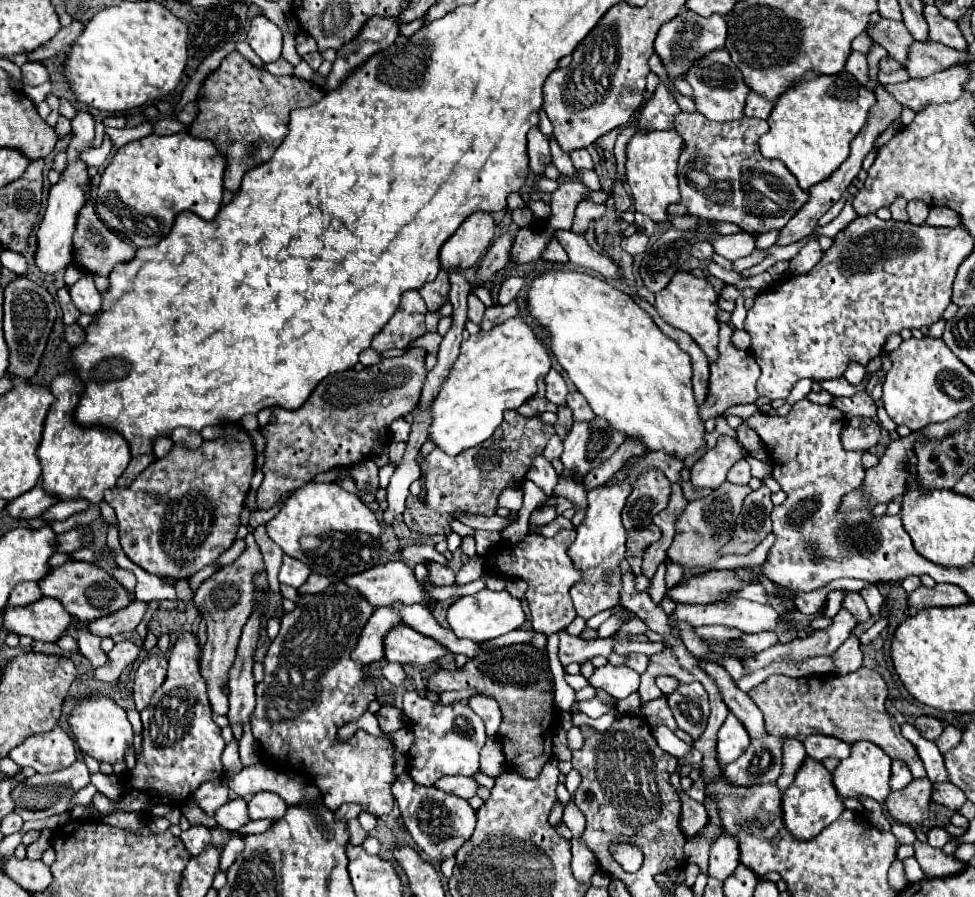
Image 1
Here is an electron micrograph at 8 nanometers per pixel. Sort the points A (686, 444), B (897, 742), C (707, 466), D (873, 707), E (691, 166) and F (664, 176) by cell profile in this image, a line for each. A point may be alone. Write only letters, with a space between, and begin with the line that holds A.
A
B D
C
E
F

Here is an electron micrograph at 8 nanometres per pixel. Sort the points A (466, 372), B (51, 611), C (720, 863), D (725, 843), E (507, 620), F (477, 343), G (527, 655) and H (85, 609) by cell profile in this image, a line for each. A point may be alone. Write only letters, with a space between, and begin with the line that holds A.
A F
B
C D
E
G
H

